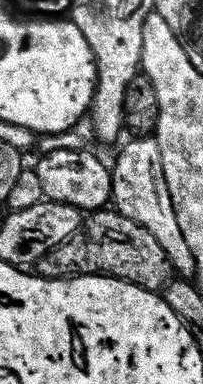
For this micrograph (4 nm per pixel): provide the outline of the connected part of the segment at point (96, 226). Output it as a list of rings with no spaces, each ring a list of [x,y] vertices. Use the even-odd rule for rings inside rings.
[[[116,209],[92,212],[82,222],[79,233],[71,237],[59,249],[47,253],[35,264],[36,274],[45,279],[74,279],[77,275],[102,275],[108,279],[122,279],[148,291],[164,292],[174,278],[175,272],[167,253],[147,229],[135,225]]]

